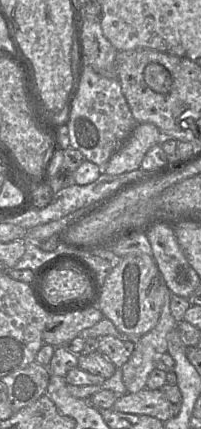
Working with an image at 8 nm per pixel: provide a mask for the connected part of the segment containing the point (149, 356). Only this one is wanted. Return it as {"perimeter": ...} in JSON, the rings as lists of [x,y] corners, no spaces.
{"perimeter":[[[168,289],[157,325],[139,338],[132,355],[120,368],[127,393],[146,388],[148,376],[155,369],[156,359],[167,352],[167,335],[177,325],[170,311],[171,295]]]}

